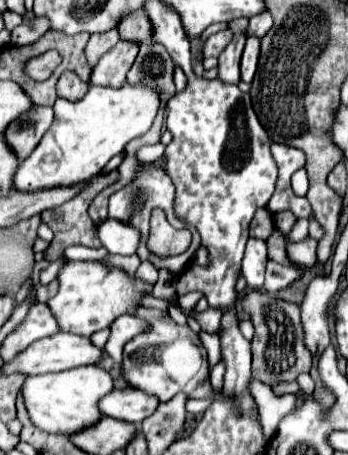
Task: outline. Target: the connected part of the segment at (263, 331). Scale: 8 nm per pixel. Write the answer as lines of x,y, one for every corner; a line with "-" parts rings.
249,292
243,298
243,308
251,314
251,322
255,326
255,336
251,340
255,380
269,386
277,386
281,382
295,382
301,372
311,370
313,356
305,346
301,310
297,304
281,298
271,298
261,292

